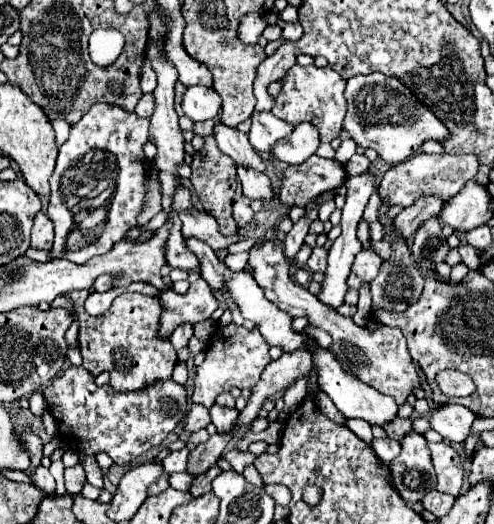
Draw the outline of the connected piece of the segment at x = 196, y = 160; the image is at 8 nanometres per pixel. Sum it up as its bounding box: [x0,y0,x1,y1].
[191,137,237,235]

